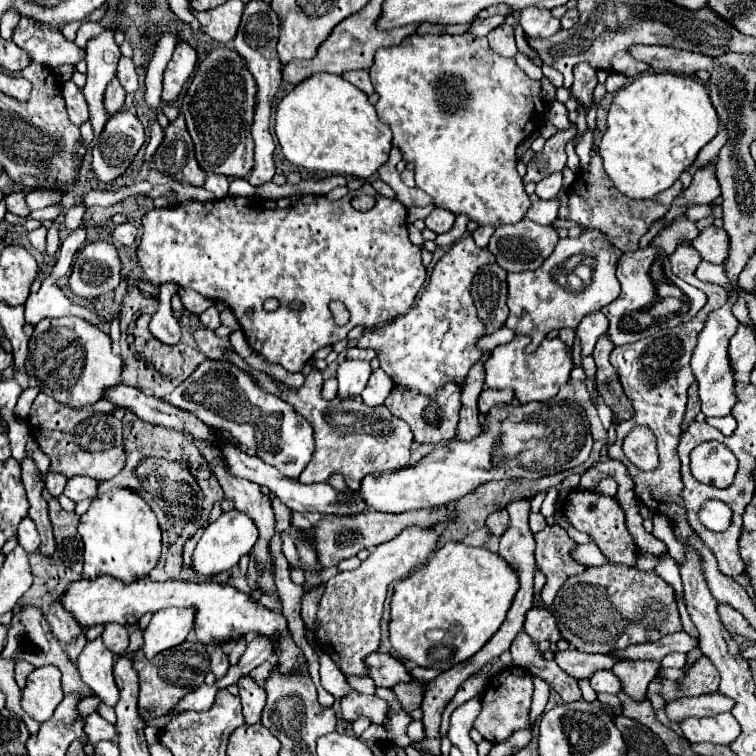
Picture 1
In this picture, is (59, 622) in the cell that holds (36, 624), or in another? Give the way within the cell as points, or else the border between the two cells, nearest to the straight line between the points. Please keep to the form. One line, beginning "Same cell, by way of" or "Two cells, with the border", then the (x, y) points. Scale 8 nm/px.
Two cells, with the border (45, 614), (46, 619), (50, 624), (51, 632), (54, 634), (54, 637), (57, 637), (58, 641), (60, 641), (60, 643), (64, 646)

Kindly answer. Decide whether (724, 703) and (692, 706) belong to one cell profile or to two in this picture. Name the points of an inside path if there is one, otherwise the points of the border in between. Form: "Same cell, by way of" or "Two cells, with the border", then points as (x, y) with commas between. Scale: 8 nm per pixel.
Same cell, by way of (708, 703)

